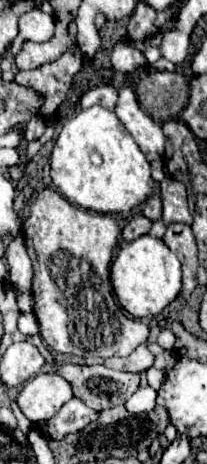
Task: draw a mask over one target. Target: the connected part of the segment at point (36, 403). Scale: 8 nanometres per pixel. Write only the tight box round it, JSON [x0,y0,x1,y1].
[18,373,72,429]

